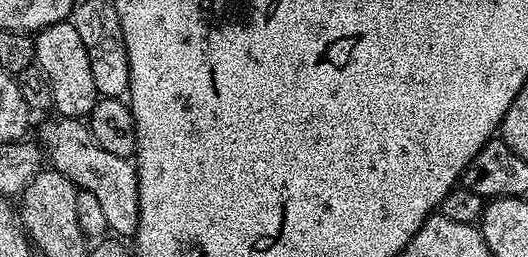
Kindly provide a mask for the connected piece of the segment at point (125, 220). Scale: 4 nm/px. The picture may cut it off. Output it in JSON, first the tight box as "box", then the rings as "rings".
{"box":[40,118,139,238],"rings":[[[52,118],[41,128],[40,147],[43,149],[44,155],[51,163],[52,171],[58,172],[66,176],[69,181],[77,185],[78,189],[83,192],[95,194],[99,206],[103,206],[103,218],[107,218],[109,228],[117,231],[116,235],[121,238],[125,236],[132,237],[137,231],[137,223],[139,222],[139,186],[137,185],[137,170],[132,159],[120,156],[119,154],[111,154],[107,150],[103,150],[103,146],[99,146],[95,142],[93,135],[89,133],[88,127],[80,119],[77,118]]]}

